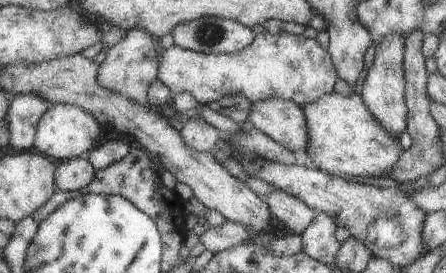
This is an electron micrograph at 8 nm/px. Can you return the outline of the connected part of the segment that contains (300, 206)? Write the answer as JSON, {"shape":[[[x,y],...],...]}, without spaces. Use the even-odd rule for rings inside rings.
{"shape":[[[277,190],[267,194],[266,202],[276,220],[281,220],[291,233],[302,235],[319,214],[318,210],[309,206],[303,199],[285,191]]]}

